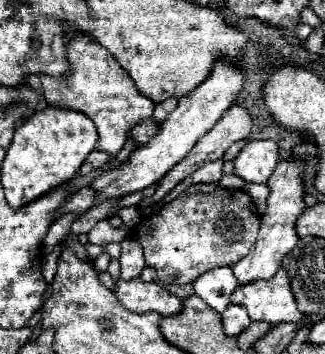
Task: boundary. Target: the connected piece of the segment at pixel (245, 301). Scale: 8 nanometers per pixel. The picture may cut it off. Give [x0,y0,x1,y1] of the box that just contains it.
[230,267,302,325]

